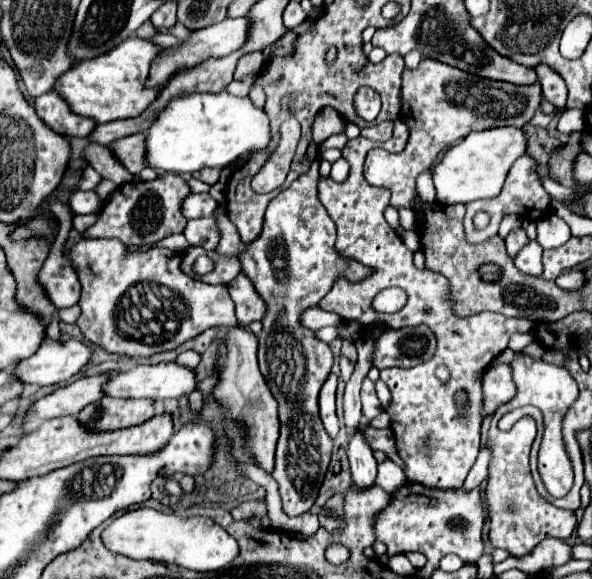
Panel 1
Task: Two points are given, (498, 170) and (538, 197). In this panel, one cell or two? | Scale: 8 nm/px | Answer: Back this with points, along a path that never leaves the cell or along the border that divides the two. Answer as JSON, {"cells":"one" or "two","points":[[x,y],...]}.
{"cells":"two","points":[[465,205],[474,200],[498,196],[504,187],[504,182],[514,162],[517,162],[527,153]]}

